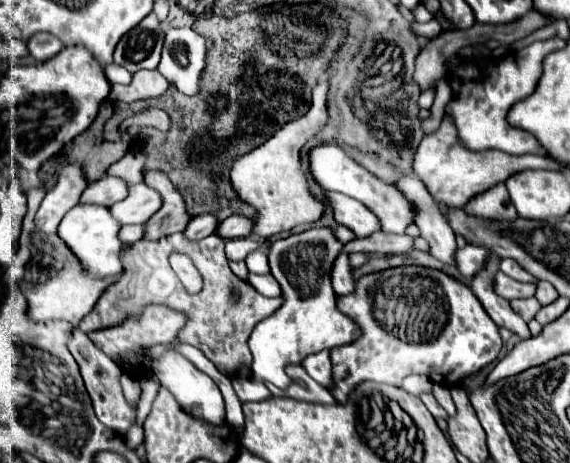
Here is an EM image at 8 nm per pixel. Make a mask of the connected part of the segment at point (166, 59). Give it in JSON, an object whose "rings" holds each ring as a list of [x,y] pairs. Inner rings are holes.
{"rings":[[[190,27],[168,29],[160,65],[156,67],[182,95],[200,91],[200,75],[206,67],[206,39]]]}

